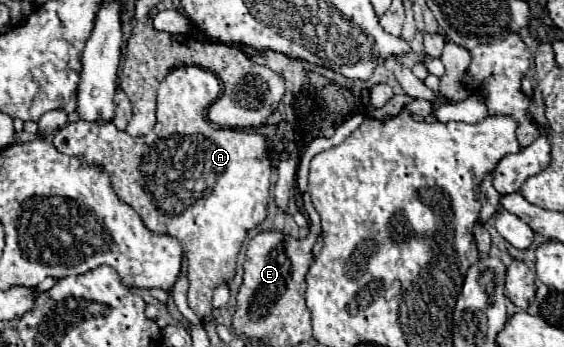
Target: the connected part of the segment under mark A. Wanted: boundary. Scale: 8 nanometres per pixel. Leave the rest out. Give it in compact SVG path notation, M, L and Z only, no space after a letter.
M179 66L171 70L157 88L157 124L147 136L129 136L111 122L97 124L81 120L61 128L53 136L53 144L59 152L79 156L83 162L105 170L119 200L129 204L151 232L173 236L181 244L187 260L189 308L201 322L211 320L213 290L233 280L237 256L249 230L265 220L271 186L271 160L267 158L265 138L255 132L217 128L207 120L207 106L215 102L219 94L221 84L215 74L199 66Z

